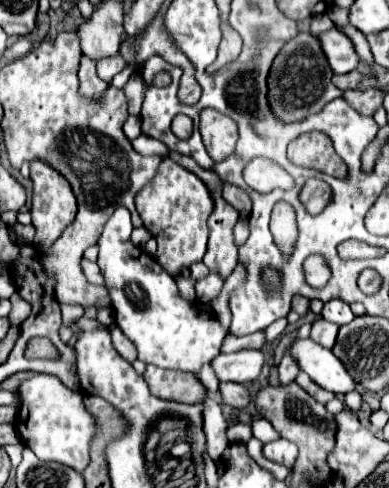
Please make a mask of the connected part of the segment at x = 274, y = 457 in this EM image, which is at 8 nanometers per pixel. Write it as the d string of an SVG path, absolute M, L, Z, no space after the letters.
M280 438L280 440L276 440L276 442L264 444L262 454L264 454L266 460L276 462L276 464L282 464L282 466L286 466L288 470L292 470L294 460L296 460L296 456L298 456L298 448L296 448L296 444Z

